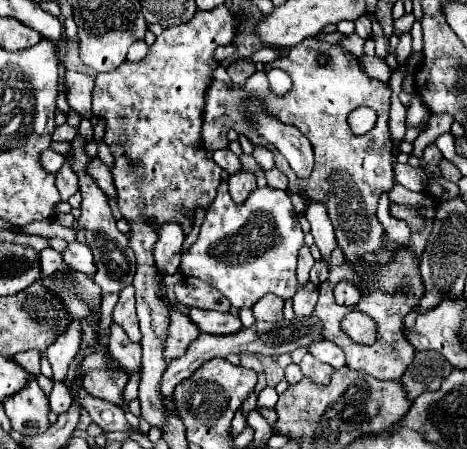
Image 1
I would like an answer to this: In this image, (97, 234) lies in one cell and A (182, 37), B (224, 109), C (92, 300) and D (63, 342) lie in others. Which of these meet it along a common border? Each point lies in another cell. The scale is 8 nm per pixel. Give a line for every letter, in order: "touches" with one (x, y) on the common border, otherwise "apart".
A: touches (134, 257)
B: apart
C: touches (97, 285)
D: apart

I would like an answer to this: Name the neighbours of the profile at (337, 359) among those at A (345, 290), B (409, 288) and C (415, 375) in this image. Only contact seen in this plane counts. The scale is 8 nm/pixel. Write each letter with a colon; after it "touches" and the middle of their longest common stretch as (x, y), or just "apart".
A: apart
B: touches (337, 346)
C: apart

